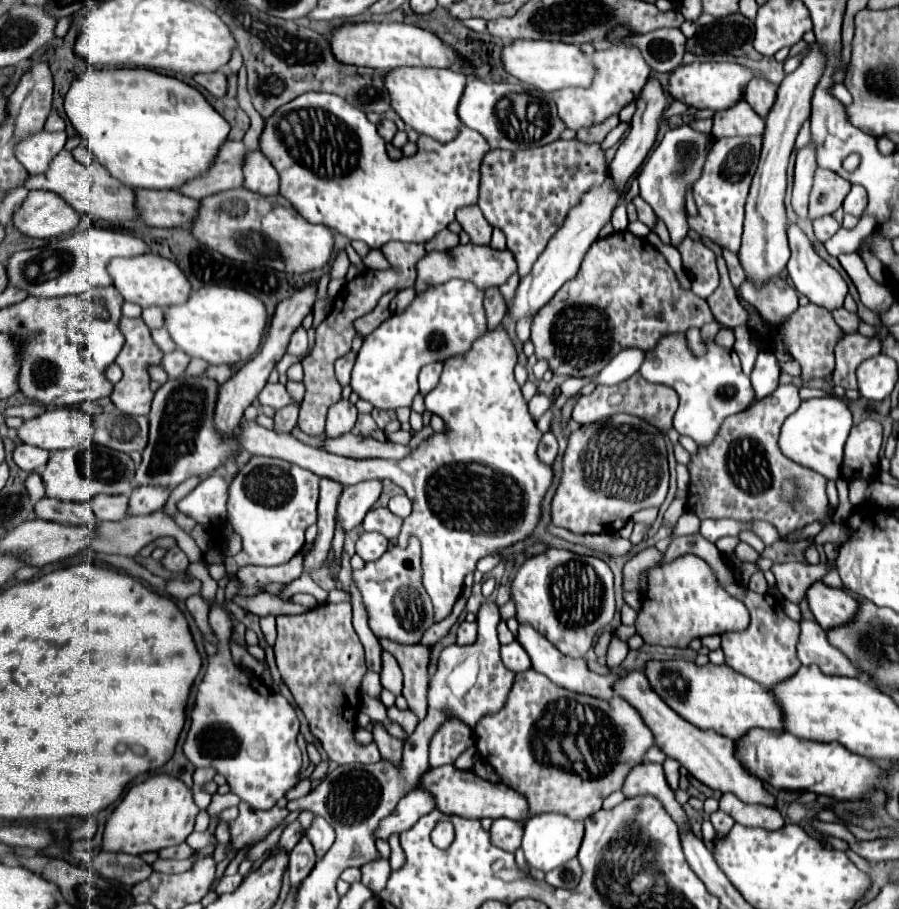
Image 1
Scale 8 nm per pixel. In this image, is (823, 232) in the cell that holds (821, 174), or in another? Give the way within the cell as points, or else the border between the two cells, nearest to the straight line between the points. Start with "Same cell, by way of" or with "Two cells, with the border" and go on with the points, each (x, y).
Two cells, with the border (811, 222), (813, 220), (819, 219), (820, 217), (825, 217), (828, 215), (833, 216)

